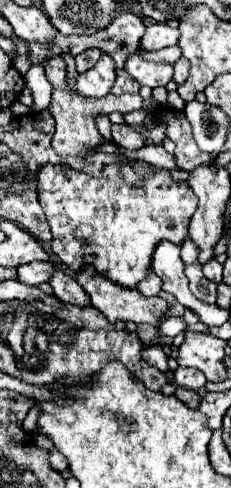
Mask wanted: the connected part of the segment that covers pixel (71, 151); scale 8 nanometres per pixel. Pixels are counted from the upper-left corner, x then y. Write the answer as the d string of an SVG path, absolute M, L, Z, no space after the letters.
M52 57L46 65L46 75L48 81L54 85L54 93L52 93L52 115L56 119L56 133L52 139L52 147L56 151L56 155L60 157L86 157L88 153L98 151L106 139L100 135L100 131L94 125L94 115L96 113L110 113L110 111L136 111L142 107L142 97L140 95L120 95L115 96L109 93L102 99L86 99L80 95L72 95L70 85L66 83L66 61L62 57Z

